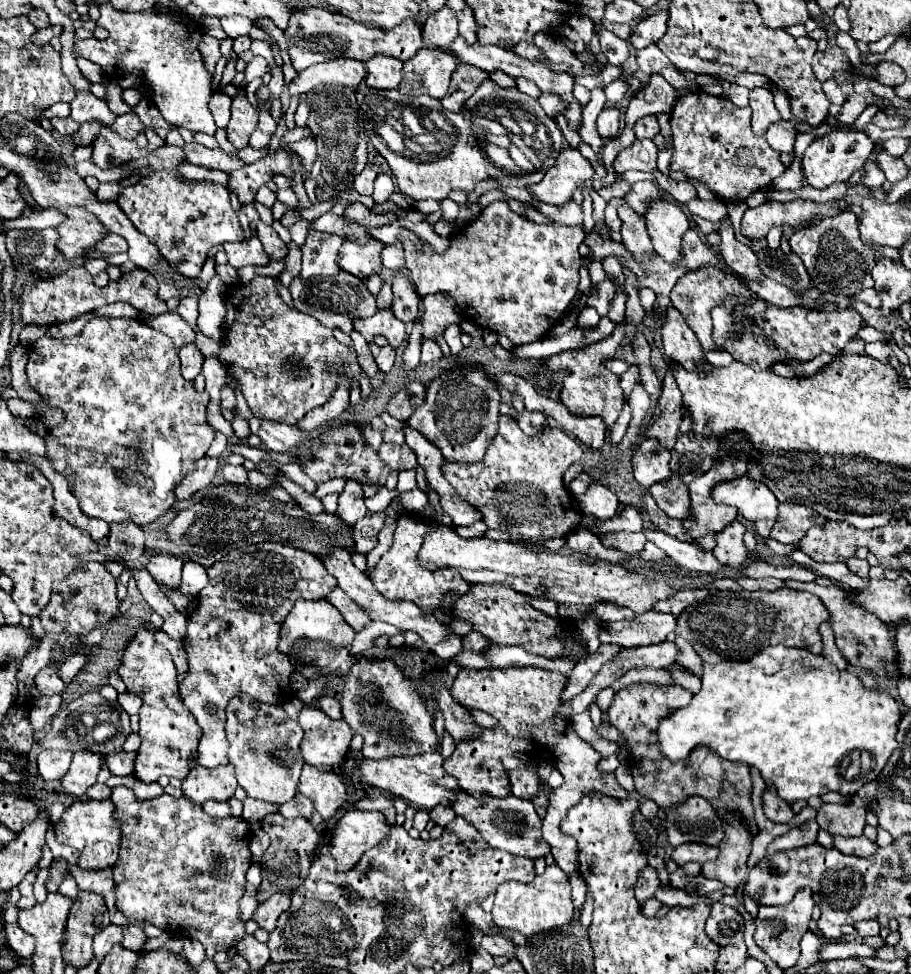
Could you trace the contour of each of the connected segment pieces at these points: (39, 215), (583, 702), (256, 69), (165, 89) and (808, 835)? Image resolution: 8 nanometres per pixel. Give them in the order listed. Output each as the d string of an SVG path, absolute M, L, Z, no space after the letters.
M44 208L44 210L30 212L30 216L20 216L20 218L14 218L14 220L6 220L4 222L4 232L12 230L12 228L20 228L20 230L54 228L62 220L64 220L64 216L56 208Z
M664 642L664 644L652 644L652 646L640 646L640 648L624 648L616 660L604 664L604 668L594 676L592 684L578 694L570 706L574 714L584 712L594 700L596 694L602 688L608 688L616 678L624 676L632 668L666 668L672 664L678 656L678 646L674 642Z
M255 56L246 65L245 78L242 84L248 84L250 80L254 80L256 76L264 76L269 71L267 61L261 56Z
M100 4L100 12L102 16L96 24L106 28L110 36L106 40L76 42L76 50L80 52L80 56L100 64L108 76L118 76L118 72L146 70L150 102L162 112L168 124L184 126L192 132L200 130L206 134L214 134L216 124L208 108L208 102L214 94L214 78L204 68L202 56L198 52L198 42L202 40L198 24L178 12L122 12L112 8L110 4Z
M808 820L802 826L792 828L788 834L776 838L770 846L768 846L768 856L772 856L776 850L790 850L790 848L802 848L802 846L810 846L816 844L816 836L818 836L818 822L816 820Z

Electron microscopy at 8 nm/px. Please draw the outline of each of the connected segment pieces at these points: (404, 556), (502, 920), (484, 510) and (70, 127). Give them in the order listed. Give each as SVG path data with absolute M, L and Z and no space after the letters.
M402 514L398 518L398 528L394 534L394 544L392 548L380 558L380 562L374 566L374 570L370 572L370 580L374 584L374 588L388 596L388 598L406 598L410 602L414 602L418 608L422 608L424 612L434 612L442 598L446 596L446 592L452 592L456 596L462 596L466 592L470 592L470 584L464 582L460 578L460 574L452 568L444 568L444 570L424 570L416 564L416 552L422 546L422 538L428 532L428 524L424 524L424 520L416 520L414 516Z
M546 866L542 876L536 876L530 884L522 882L504 882L496 890L496 900L492 908L492 920L500 928L510 928L520 932L524 938L538 936L574 920L574 906L570 896L570 882L568 876L556 866Z
M500 416L498 434L488 446L484 460L470 466L444 462L442 472L458 496L482 514L482 522L488 528L496 530L496 524L504 524L512 542L542 548L552 538L572 534L584 516L578 500L562 480L566 468L582 458L582 448L576 442L576 438L552 426L546 426L540 438L530 438L512 416Z
M52 118L52 126L60 134L74 134L80 128L80 124L76 120L72 120L72 118Z

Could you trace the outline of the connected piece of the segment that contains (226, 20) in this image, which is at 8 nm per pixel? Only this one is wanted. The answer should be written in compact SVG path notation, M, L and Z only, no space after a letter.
M241 15L224 16L220 18L220 23L224 32L232 38L238 38L238 36L246 36L250 32L250 26L252 26L252 20L248 20L247 17Z

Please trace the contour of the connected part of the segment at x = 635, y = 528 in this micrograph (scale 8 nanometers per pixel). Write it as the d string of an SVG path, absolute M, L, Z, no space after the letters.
M626 506L622 516L614 516L610 520L604 522L604 530L596 530L596 526L592 528L594 534L604 534L604 532L640 532L642 530L642 524L644 524L644 514L640 512L640 508L636 506Z

